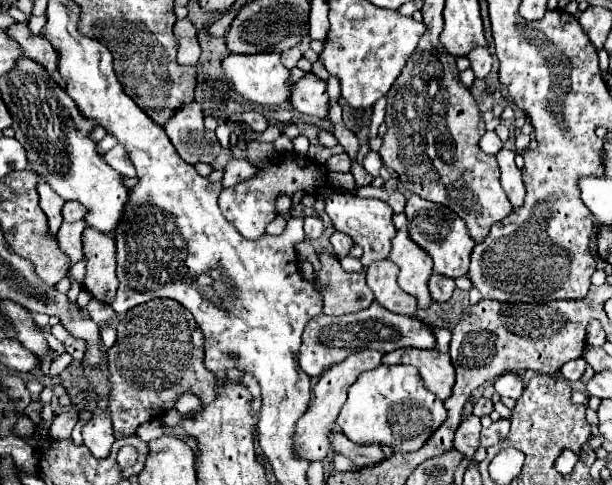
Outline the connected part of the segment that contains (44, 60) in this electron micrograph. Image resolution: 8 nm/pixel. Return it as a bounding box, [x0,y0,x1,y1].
[18,34,66,88]

